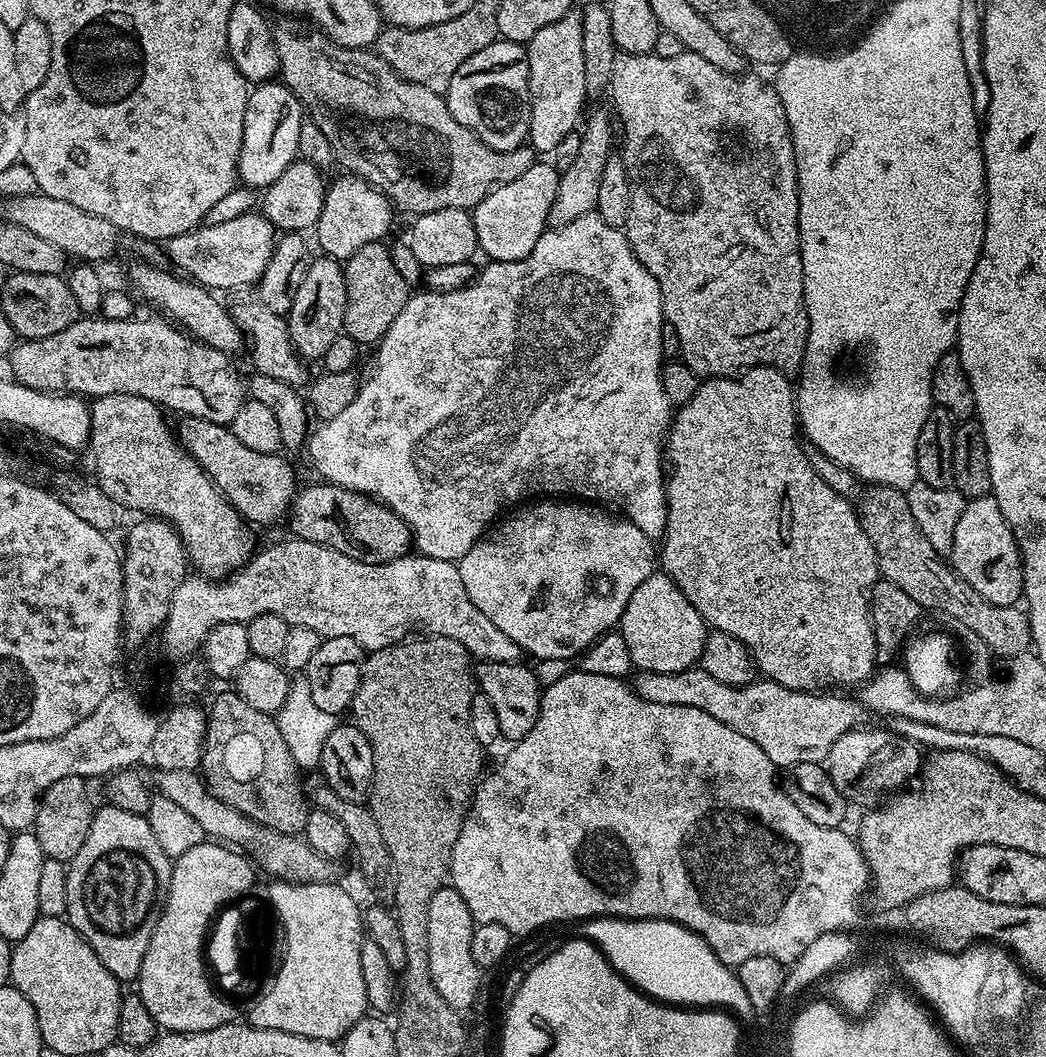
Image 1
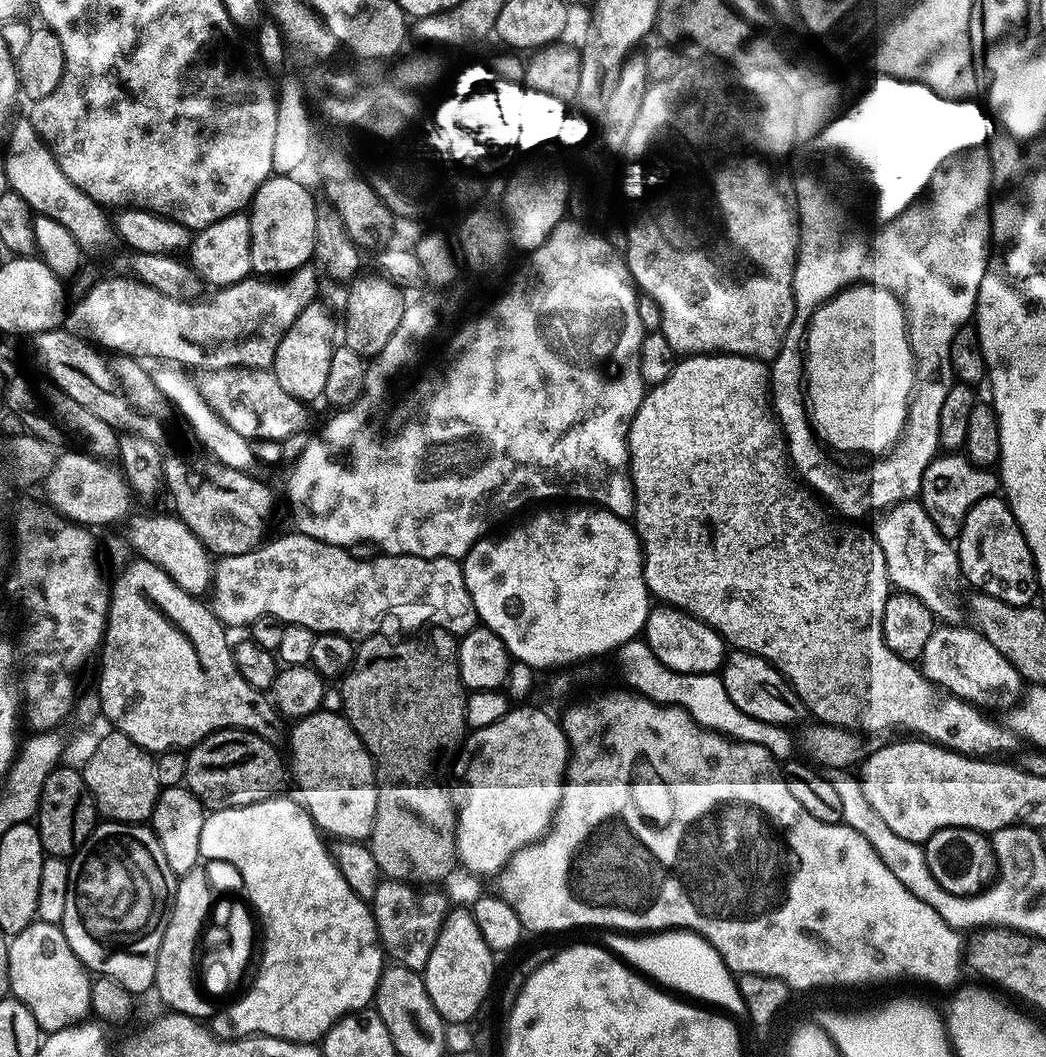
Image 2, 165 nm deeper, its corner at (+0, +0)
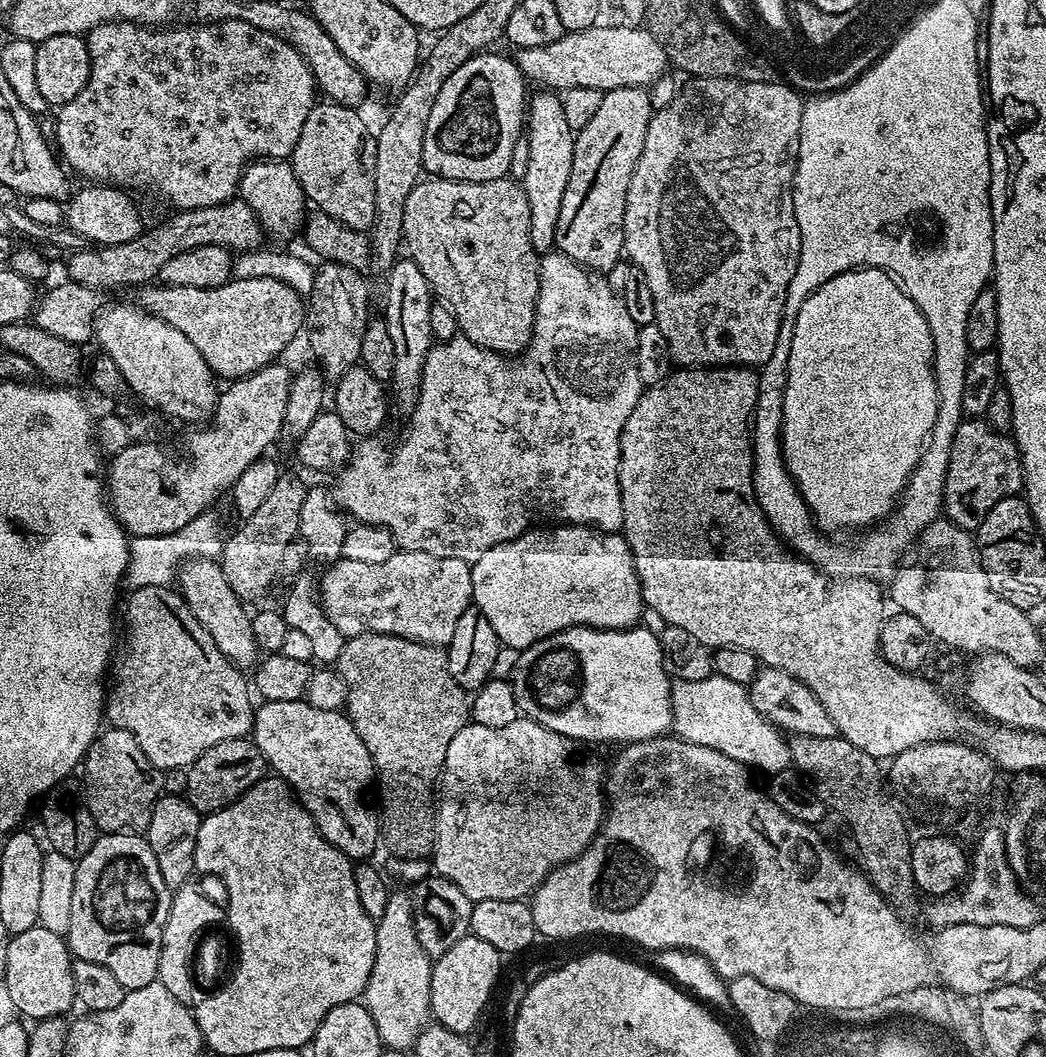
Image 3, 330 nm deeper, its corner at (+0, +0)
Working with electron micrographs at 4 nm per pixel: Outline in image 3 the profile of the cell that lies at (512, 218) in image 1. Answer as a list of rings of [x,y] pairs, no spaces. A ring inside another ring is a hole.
[[[540,90],[536,97],[531,97],[526,108],[526,174],[522,187],[526,194],[526,202],[530,202],[530,236],[537,253],[547,254],[553,251],[558,230],[558,214],[562,210],[562,194],[566,194],[566,182],[570,182],[570,166],[574,158],[574,133],[570,122],[564,117],[563,99],[555,91]]]

